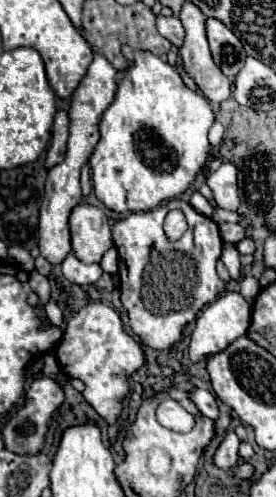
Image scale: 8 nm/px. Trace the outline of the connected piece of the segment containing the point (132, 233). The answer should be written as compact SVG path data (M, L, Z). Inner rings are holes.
M168 200L154 210L132 212L124 218L118 218L112 228L112 238L114 238L116 250L118 250L118 276L120 276L122 304L128 310L130 326L132 326L134 334L140 336L140 340L150 348L166 350L174 342L178 342L182 336L182 328L190 320L196 318L196 314L200 312L202 306L214 302L218 298L218 294L224 292L224 288L226 288L226 284L216 274L216 260L220 258L220 252L222 252L222 238L218 232L218 224L214 224L214 220L198 214L184 200ZM174 208L182 210L188 220L188 230L176 244L168 242L168 238L162 230L164 216Z

